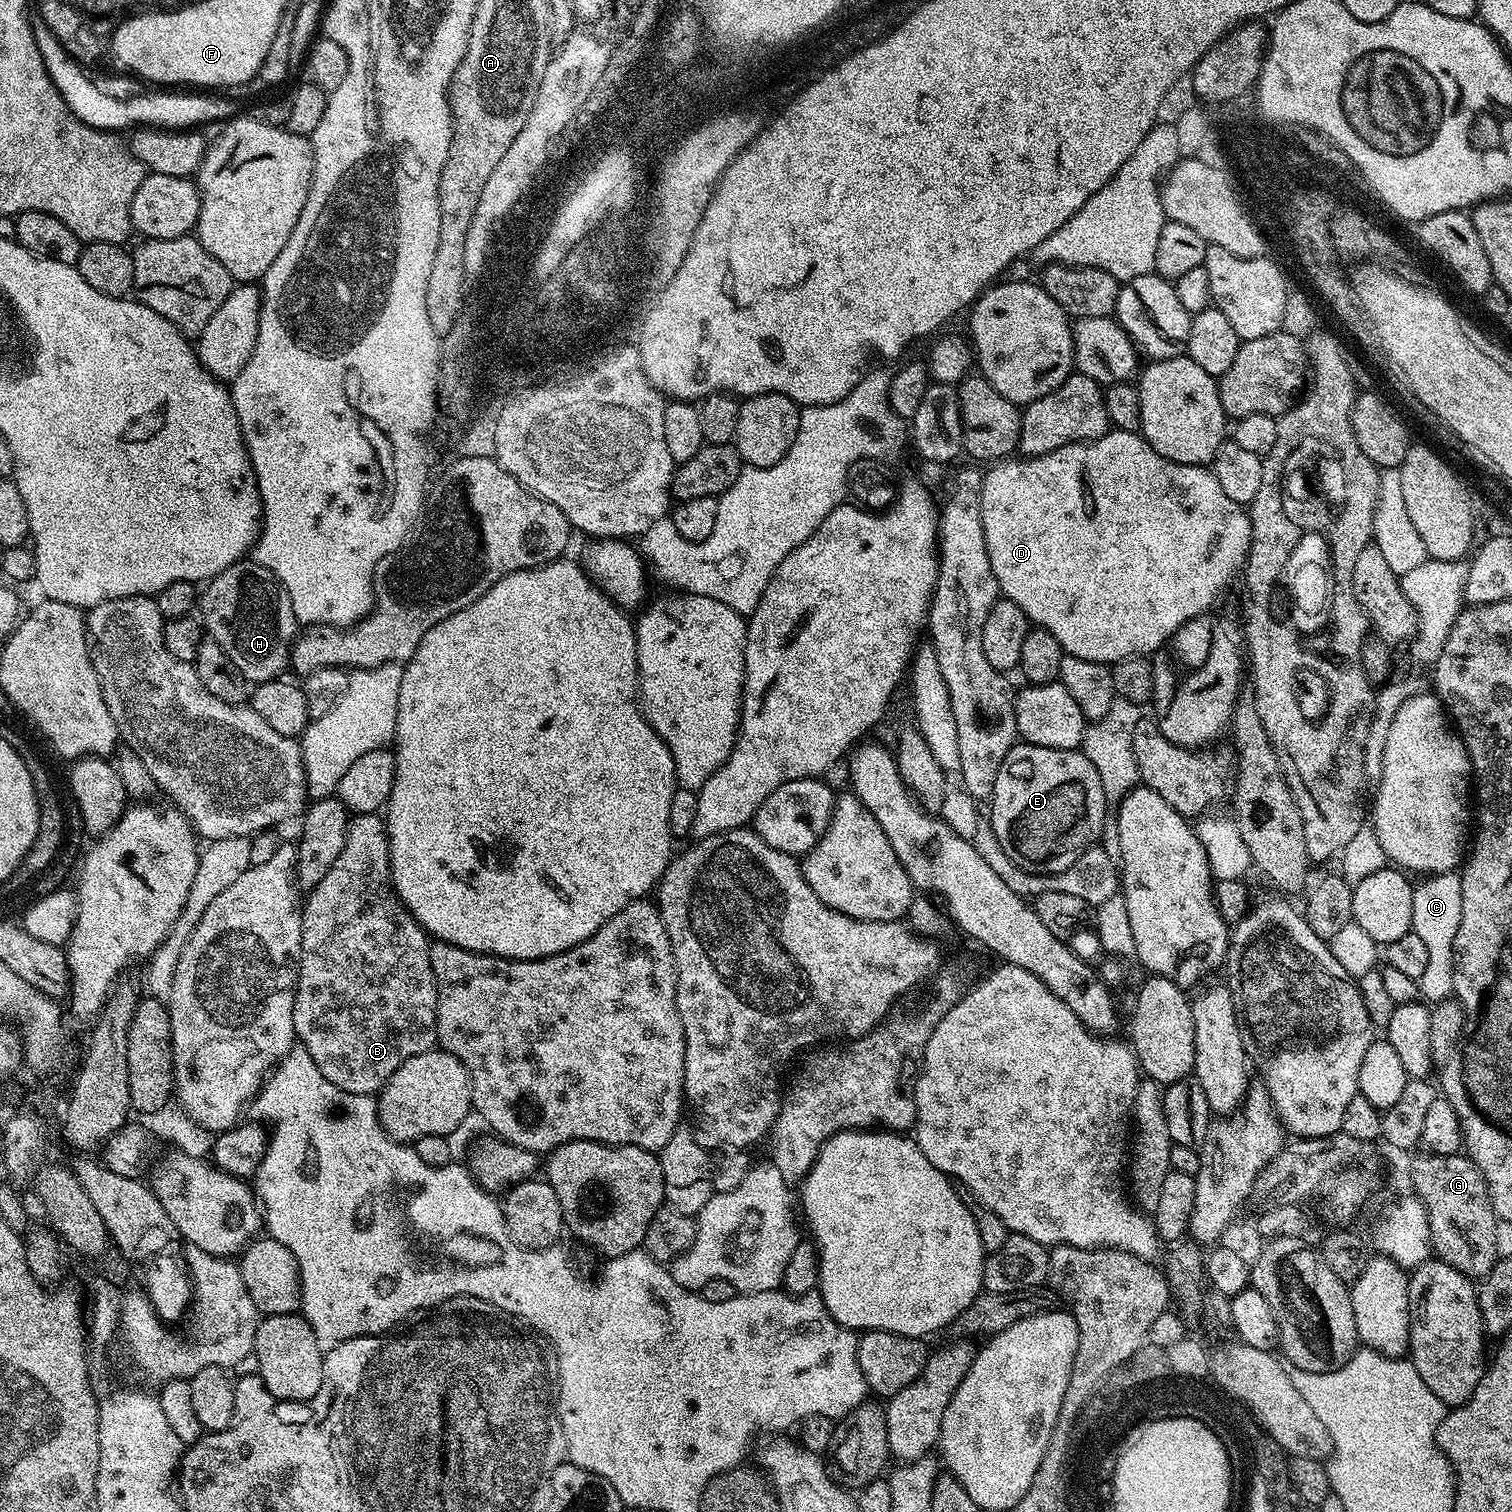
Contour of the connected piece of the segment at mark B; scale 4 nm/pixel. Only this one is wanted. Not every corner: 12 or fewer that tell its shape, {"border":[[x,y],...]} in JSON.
{"border":[[361,812],[303,901],[296,1039],[372,1096],[436,1043],[430,937]]}

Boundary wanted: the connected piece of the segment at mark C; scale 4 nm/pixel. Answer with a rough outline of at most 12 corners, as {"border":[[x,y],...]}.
{"border":[[1456,872],[1412,890],[1412,931],[1426,945],[1425,1001],[1453,995],[1454,938],[1462,922]]}

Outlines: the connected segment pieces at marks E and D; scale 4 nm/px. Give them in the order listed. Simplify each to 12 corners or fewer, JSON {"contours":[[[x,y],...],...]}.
{"contours":[[[1013,744],[990,797],[1007,857],[1044,876],[1099,841],[1084,751]],[[1110,430],[993,463],[1001,597],[1151,657],[1251,549],[1207,467]]]}

